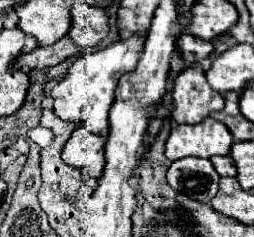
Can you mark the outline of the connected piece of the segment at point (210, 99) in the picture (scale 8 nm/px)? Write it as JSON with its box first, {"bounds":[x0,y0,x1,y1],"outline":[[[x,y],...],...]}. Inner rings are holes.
{"bounds":[173,62,223,124],"outline":[[[199,62],[187,66],[187,70],[175,78],[173,118],[179,124],[199,124],[209,112],[221,110],[223,106],[223,96],[207,84],[205,70]]]}

